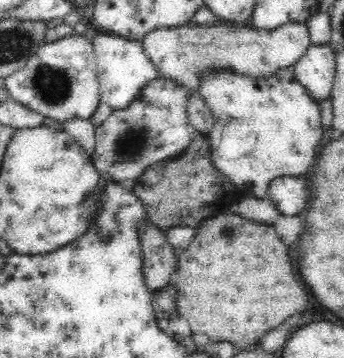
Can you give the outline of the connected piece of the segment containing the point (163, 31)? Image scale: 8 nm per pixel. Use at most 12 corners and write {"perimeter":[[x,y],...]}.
{"perimeter":[[307,21],[159,28],[143,36],[158,76],[270,77],[310,44]]}

